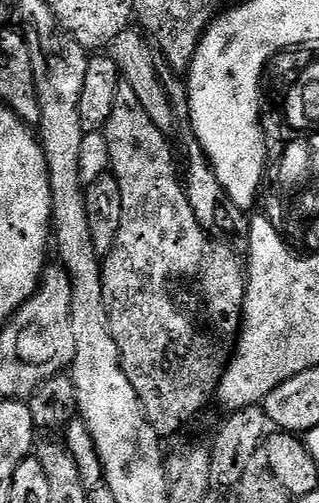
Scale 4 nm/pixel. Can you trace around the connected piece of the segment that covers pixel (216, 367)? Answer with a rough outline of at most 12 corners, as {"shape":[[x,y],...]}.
{"shape":[[120,81],[107,323],[149,424],[218,391],[245,266]]}

